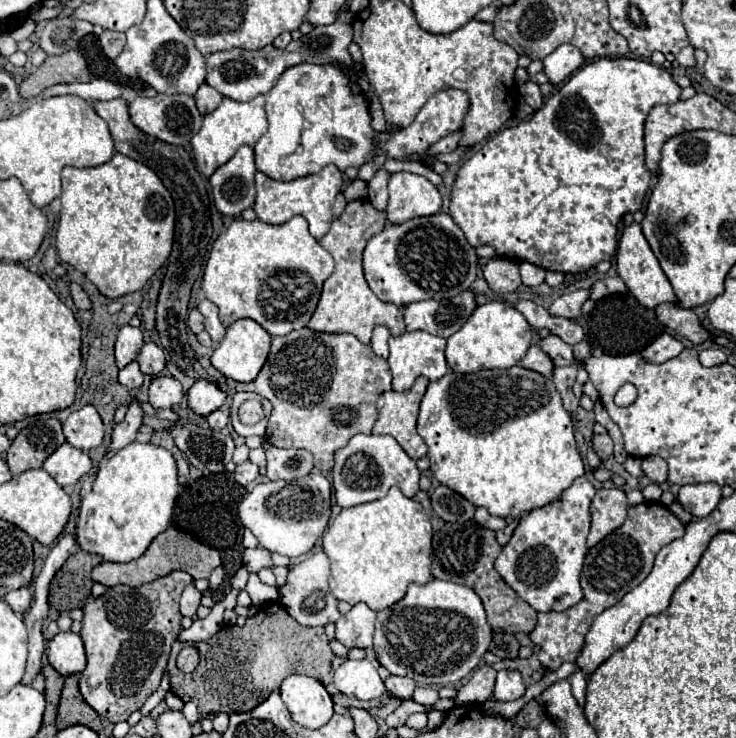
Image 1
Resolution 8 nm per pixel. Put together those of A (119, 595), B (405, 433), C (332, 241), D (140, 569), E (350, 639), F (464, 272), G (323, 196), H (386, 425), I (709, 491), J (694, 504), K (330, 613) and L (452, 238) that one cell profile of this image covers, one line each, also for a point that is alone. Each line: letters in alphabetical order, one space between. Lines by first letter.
A
B H
C
D
E
F L
G
I J
K

